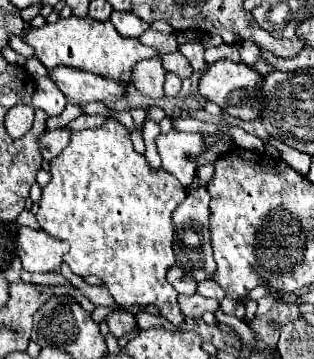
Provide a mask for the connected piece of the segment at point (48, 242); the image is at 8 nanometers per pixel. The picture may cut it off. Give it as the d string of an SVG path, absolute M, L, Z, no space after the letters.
M18 228L16 252L26 272L54 272L62 264L62 256L68 252L68 242L60 242L44 234L44 230Z

